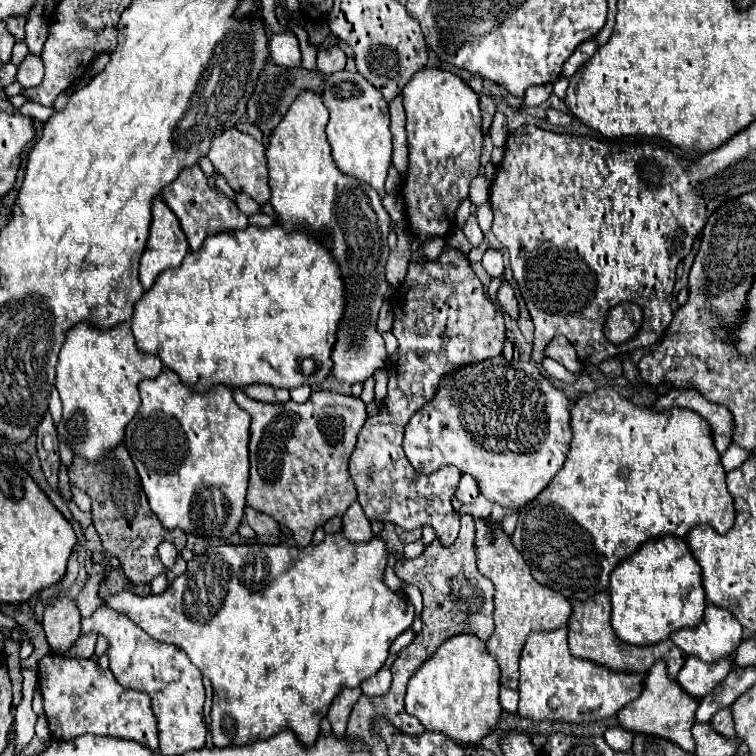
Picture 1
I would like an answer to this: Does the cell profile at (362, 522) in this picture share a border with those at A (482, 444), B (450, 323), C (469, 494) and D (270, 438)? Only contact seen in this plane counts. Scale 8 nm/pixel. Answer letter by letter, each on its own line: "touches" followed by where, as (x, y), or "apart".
A: apart
B: touches (363, 511)
C: apart
D: touches (347, 508)

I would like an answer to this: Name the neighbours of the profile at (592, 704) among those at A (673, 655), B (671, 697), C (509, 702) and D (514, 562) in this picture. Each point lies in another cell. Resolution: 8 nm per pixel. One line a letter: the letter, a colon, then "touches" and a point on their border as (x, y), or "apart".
A: touches (597, 663)
B: touches (636, 697)
C: touches (518, 701)
D: touches (523, 648)

